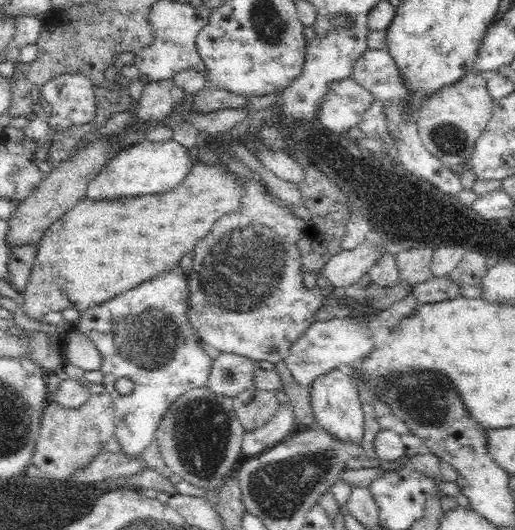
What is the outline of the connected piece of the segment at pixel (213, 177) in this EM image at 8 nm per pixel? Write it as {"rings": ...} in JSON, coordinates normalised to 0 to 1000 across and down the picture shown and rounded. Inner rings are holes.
{"rings":[[[379,304],[377,311],[369,317],[363,332],[338,355],[330,357],[322,364],[305,364],[303,368],[280,368],[272,372],[233,372],[233,375],[221,375],[214,379],[212,375],[198,375],[198,379],[186,379],[184,375],[175,375],[173,372],[163,372],[151,379],[150,387],[144,387],[140,394],[124,402],[118,411],[115,411],[80,449],[74,460],[72,485],[62,500],[62,513],[58,515],[58,525],[54,530],[54,540],[50,547],[43,553],[49,575],[43,579],[43,587],[64,604],[82,604],[83,596],[97,587],[120,587],[132,579],[140,583],[150,583],[153,589],[171,583],[183,575],[190,575],[200,568],[210,568],[217,560],[233,558],[237,553],[249,549],[249,545],[258,545],[260,538],[276,534],[276,530],[287,530],[287,526],[299,526],[303,519],[315,519],[322,511],[330,511],[338,500],[350,496],[353,481],[369,477],[381,470],[381,458],[412,432],[412,425],[439,402],[454,402],[468,394],[468,375],[470,375],[470,353],[462,349],[458,334],[443,321],[425,319],[425,313],[402,311],[388,304]]]}

